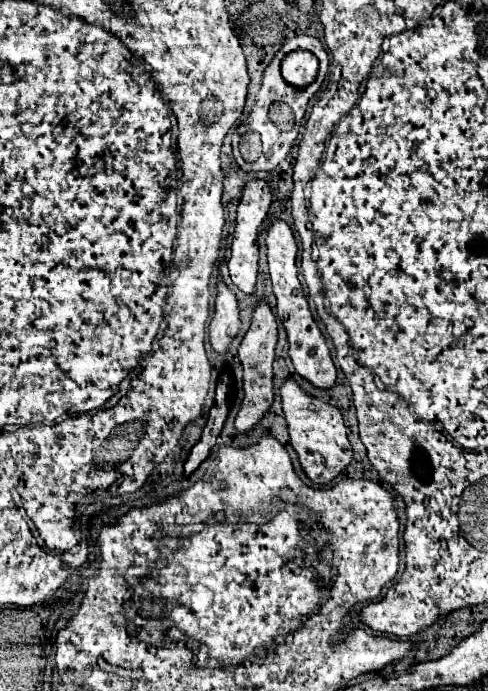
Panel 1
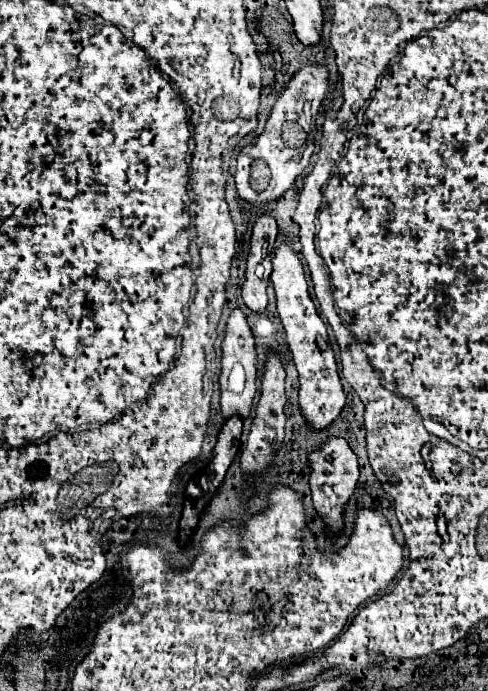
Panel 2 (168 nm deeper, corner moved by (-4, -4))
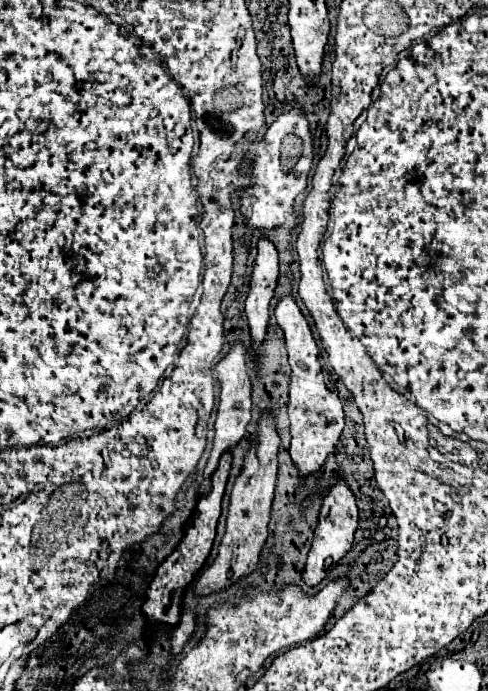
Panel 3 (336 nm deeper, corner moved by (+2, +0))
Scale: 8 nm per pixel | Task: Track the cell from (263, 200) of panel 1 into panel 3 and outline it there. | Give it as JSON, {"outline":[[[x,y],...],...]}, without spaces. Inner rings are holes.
{"outline":[[[260,237],[258,255],[250,279],[250,293],[246,297],[246,317],[254,345],[260,345],[264,341],[276,281],[278,281],[278,251],[268,237]]]}

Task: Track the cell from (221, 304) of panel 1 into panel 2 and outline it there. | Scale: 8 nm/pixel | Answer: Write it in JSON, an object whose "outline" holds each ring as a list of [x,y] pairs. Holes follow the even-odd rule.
{"outline":[[[232,311],[228,319],[226,337],[222,341],[222,373],[218,377],[222,391],[220,405],[222,405],[224,421],[230,419],[232,415],[240,415],[242,419],[250,415],[250,407],[256,395],[256,371],[258,371],[258,353],[256,353],[254,335],[246,323],[246,315],[242,311]]]}

